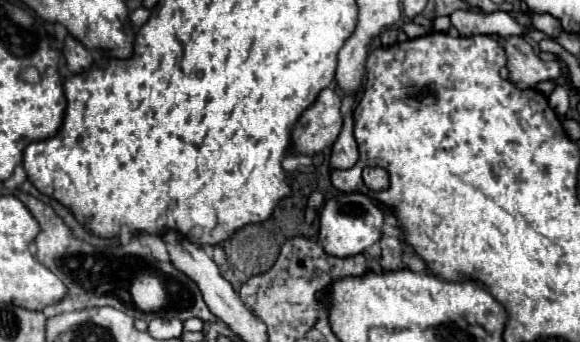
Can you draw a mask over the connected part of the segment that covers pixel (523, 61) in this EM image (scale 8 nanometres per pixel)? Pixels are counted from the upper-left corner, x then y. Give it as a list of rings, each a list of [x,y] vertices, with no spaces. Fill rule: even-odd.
[[[509,36],[505,40],[509,80],[519,88],[533,88],[543,80],[555,80],[561,74],[561,64],[545,64],[531,50],[521,36]]]

